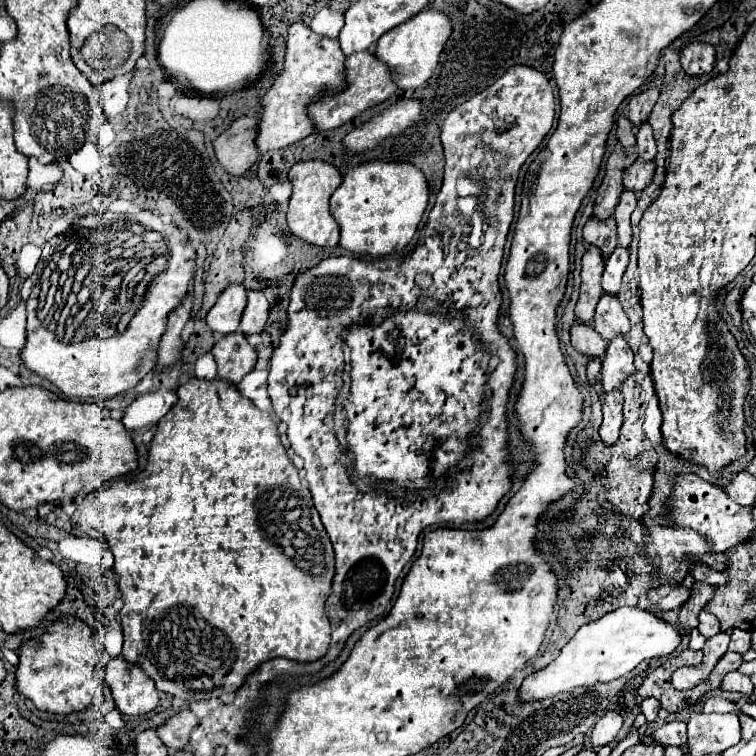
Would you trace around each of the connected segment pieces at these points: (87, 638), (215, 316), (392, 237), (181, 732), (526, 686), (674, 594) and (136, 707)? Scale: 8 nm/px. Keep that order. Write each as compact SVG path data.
M74 620L70 626L64 626L62 622L52 624L40 638L24 644L18 654L20 664L16 670L16 688L20 694L30 698L40 712L72 714L94 704L96 692L100 690L96 678L100 654L94 648L90 626L82 620Z
M232 284L228 286L216 306L208 312L208 326L216 332L216 334L232 334L238 330L240 326L240 318L242 318L242 312L246 308L246 288L242 284Z
M368 160L350 168L330 200L332 216L342 228L340 246L372 258L400 252L412 240L428 206L428 196L428 182L414 164Z
M184 710L172 716L164 726L160 726L156 734L170 748L170 752L178 752L190 744L190 734L198 724L200 720L190 710Z
M624 606L614 612L604 614L600 620L582 626L572 640L562 648L560 656L550 662L546 668L528 676L520 688L520 700L544 700L546 696L554 696L558 692L568 692L570 688L594 684L594 682L610 682L628 672L632 672L640 662L662 658L672 654L682 642L678 628L656 614Z
M682 582L678 584L662 584L658 588L654 588L648 598L652 602L656 602L662 610L674 610L680 608L692 594L692 586L684 586Z
M124 658L108 662L106 680L120 714L142 716L152 712L160 702L154 682L138 668L138 664L130 664Z

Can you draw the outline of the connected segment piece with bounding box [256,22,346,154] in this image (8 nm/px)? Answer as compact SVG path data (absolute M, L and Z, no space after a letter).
M296 22L288 28L288 50L286 50L286 68L274 80L272 88L262 100L262 116L258 128L258 148L260 152L280 150L314 134L316 126L308 118L308 106L322 100L328 92L338 94L346 88L346 56L340 48L338 38L322 38L310 30L304 22Z

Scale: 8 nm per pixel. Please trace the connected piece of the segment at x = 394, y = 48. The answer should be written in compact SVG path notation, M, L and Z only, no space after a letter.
M424 8L422 12L418 12L404 24L386 32L378 40L376 54L378 54L378 58L382 58L388 64L388 68L394 76L394 82L398 84L400 90L414 90L414 88L422 86L434 74L434 68L440 62L440 52L442 52L446 40L450 38L450 34L452 34L452 18L448 14L444 14L442 10Z

